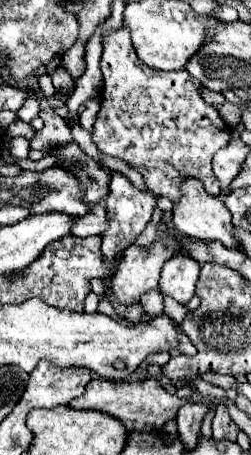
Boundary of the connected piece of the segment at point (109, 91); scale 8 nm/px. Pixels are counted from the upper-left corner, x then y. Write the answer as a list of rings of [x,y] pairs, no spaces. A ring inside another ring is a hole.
[[[119,28],[105,38],[101,70],[103,70],[103,98],[91,134],[97,148],[109,156],[121,158],[131,168],[135,168],[145,178],[147,188],[157,196],[167,196],[169,200],[175,202],[181,194],[179,182],[185,174],[191,174],[193,178],[201,180],[211,196],[219,196],[221,188],[211,170],[211,160],[219,148],[229,144],[231,130],[221,120],[219,112],[201,98],[199,94],[201,82],[193,78],[187,70],[159,72],[151,70],[149,66],[143,66],[143,62],[139,62],[135,54],[127,28]]]

